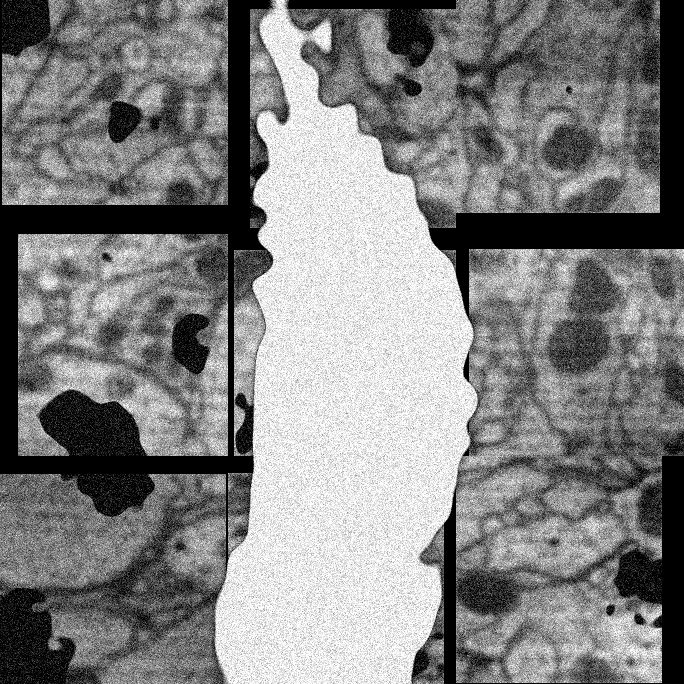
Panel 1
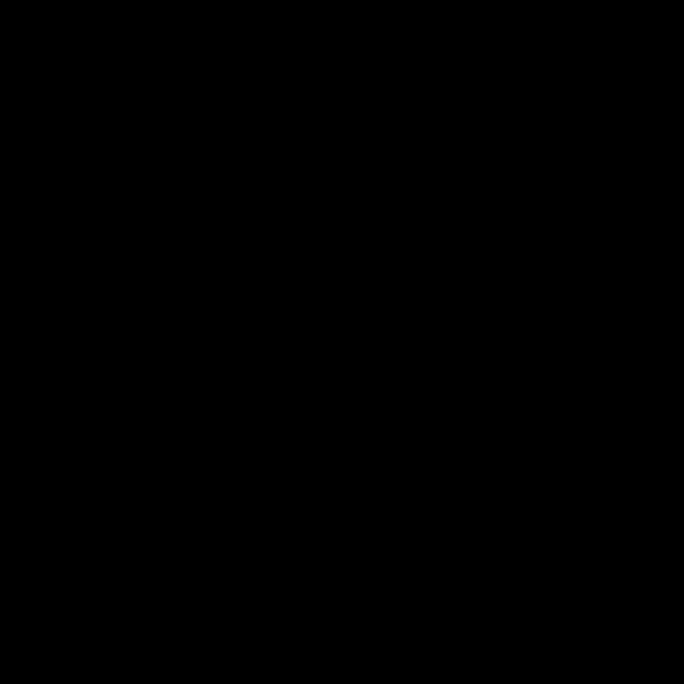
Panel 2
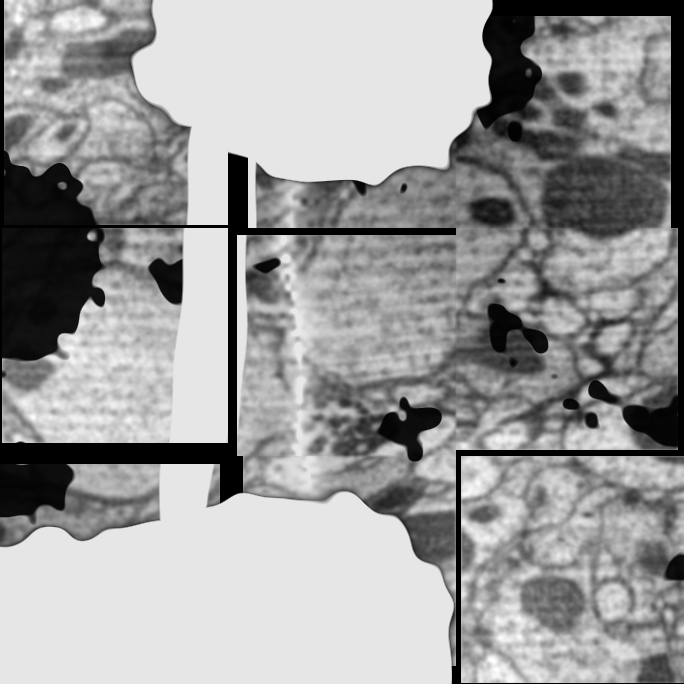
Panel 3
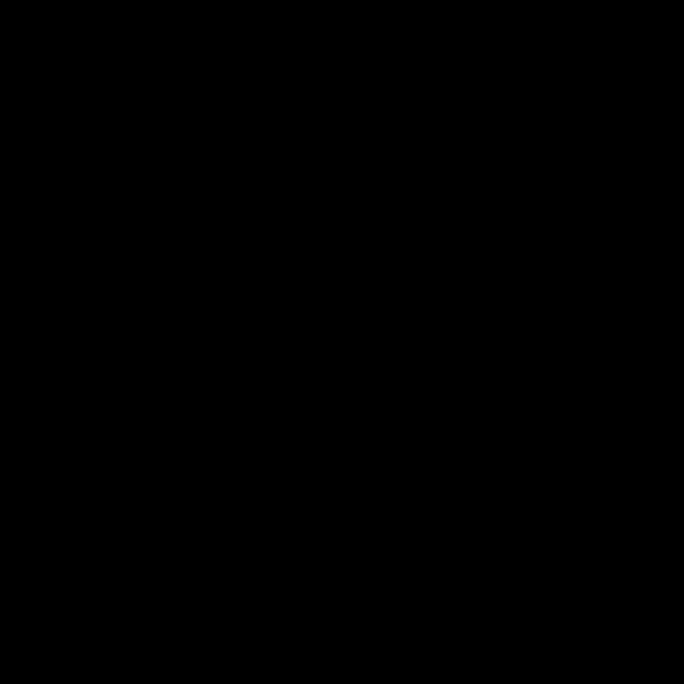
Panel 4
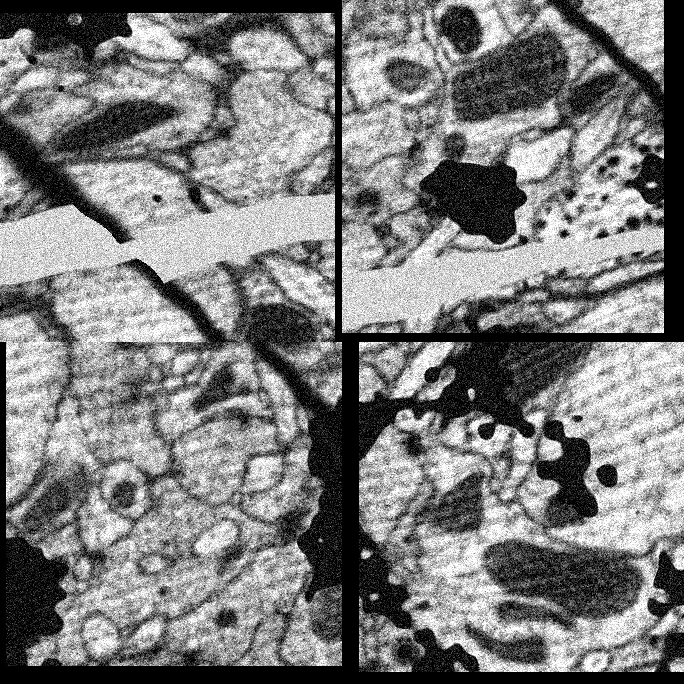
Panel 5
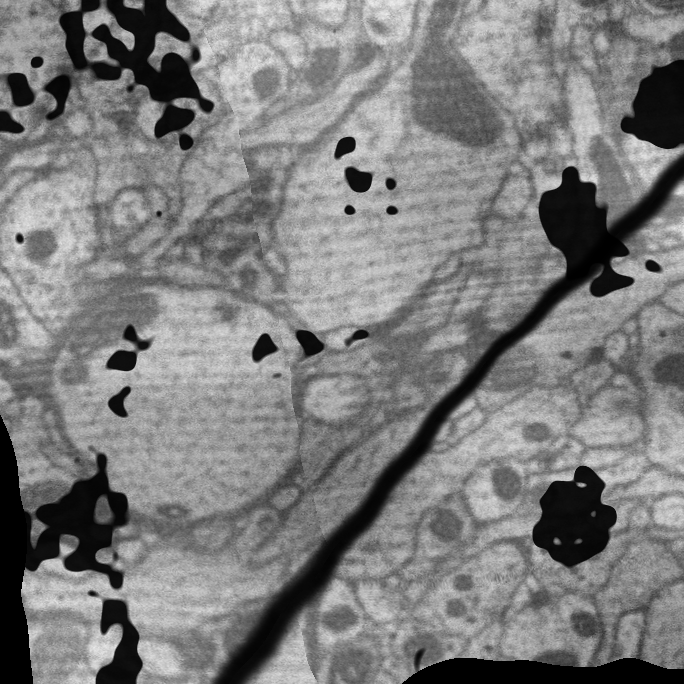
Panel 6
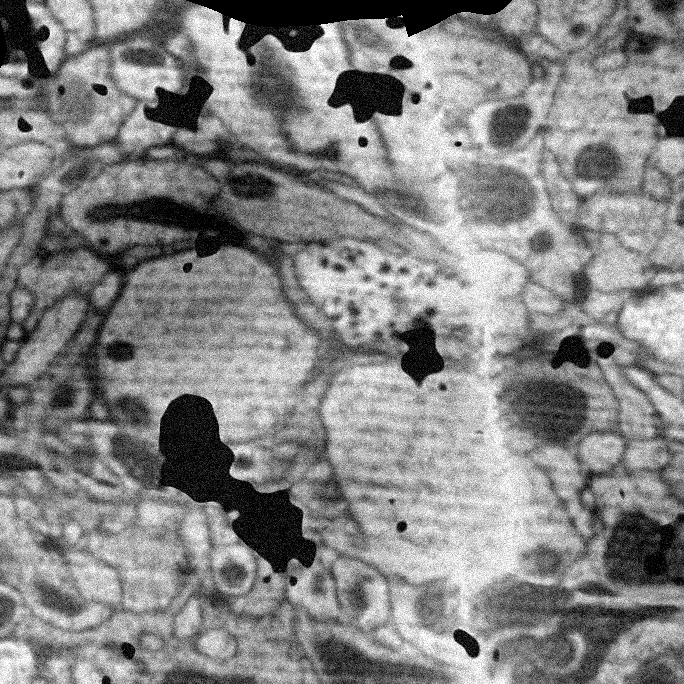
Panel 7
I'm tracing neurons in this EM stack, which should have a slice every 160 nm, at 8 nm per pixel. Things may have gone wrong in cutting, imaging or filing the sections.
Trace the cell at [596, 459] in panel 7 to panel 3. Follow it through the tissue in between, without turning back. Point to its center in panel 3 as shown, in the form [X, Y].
[559, 318]

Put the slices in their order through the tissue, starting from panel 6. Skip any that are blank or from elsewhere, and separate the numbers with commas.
6, 1, 5, 7, 3

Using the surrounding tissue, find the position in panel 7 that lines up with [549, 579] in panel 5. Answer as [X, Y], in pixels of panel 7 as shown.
[502, 613]

